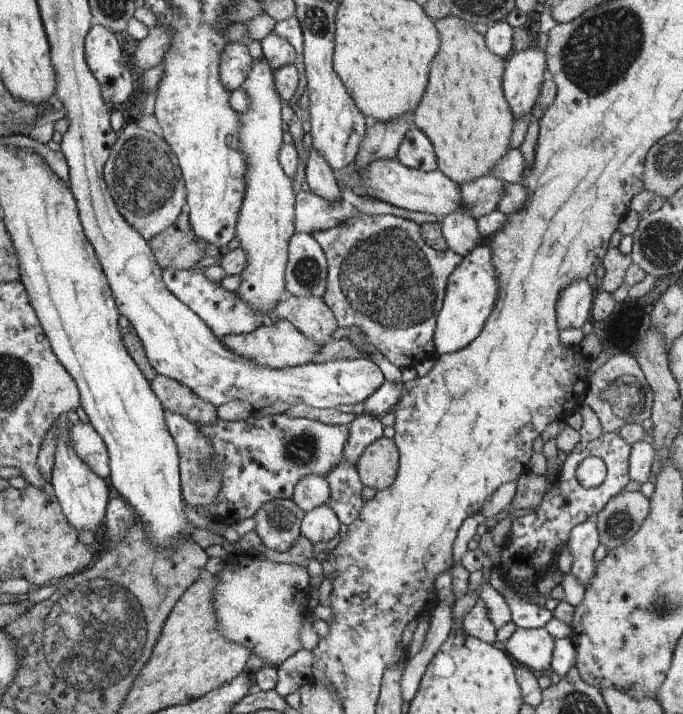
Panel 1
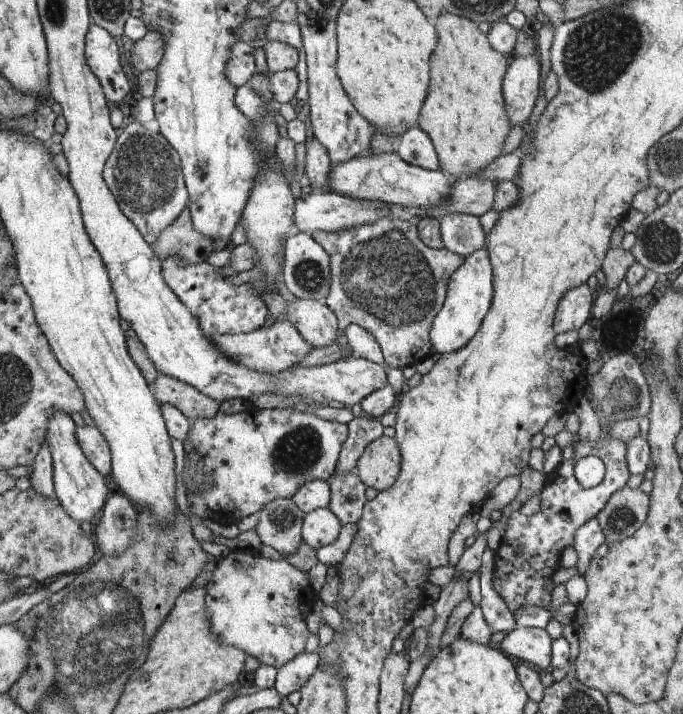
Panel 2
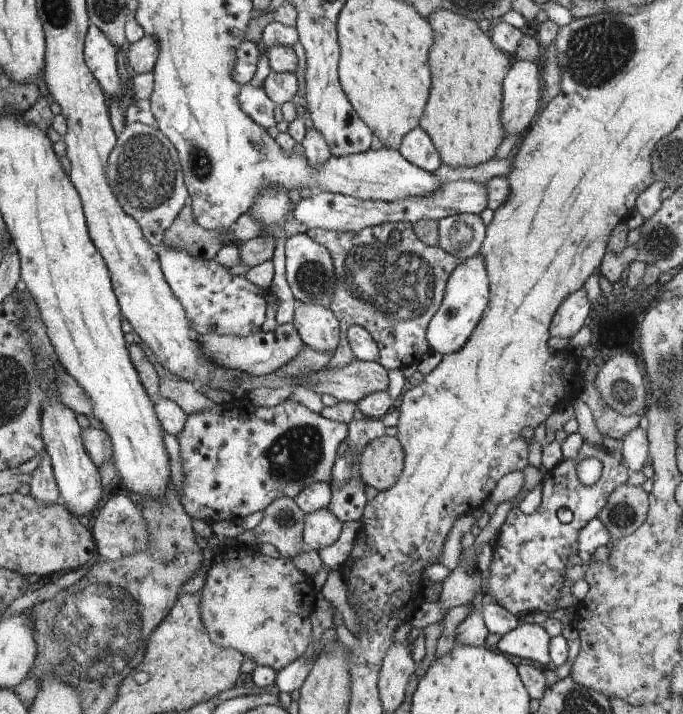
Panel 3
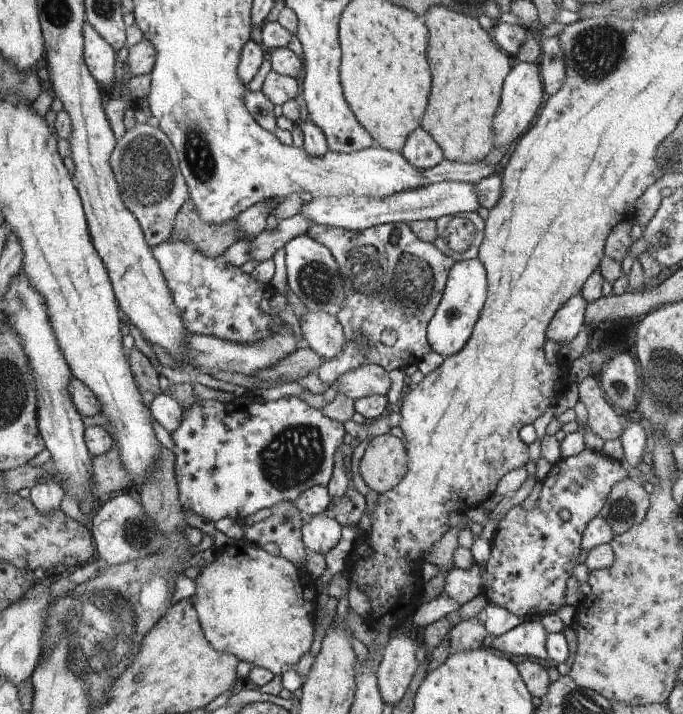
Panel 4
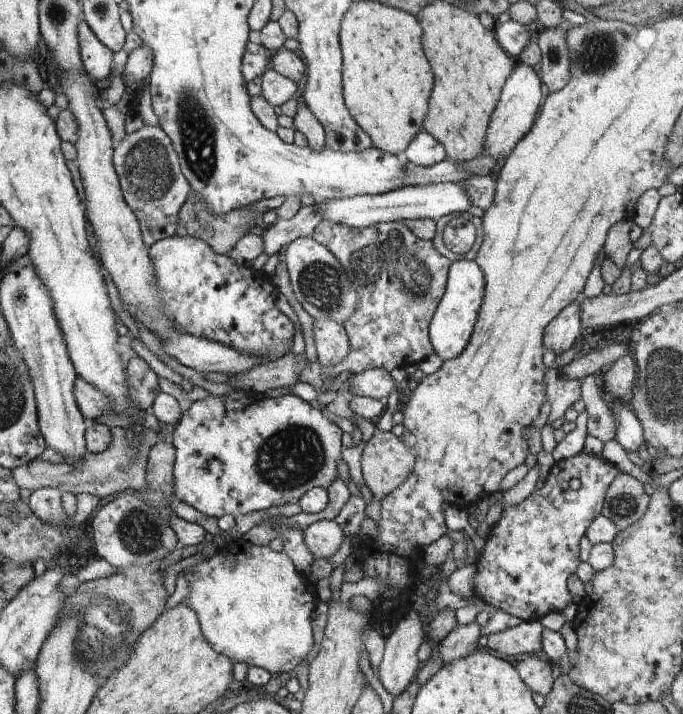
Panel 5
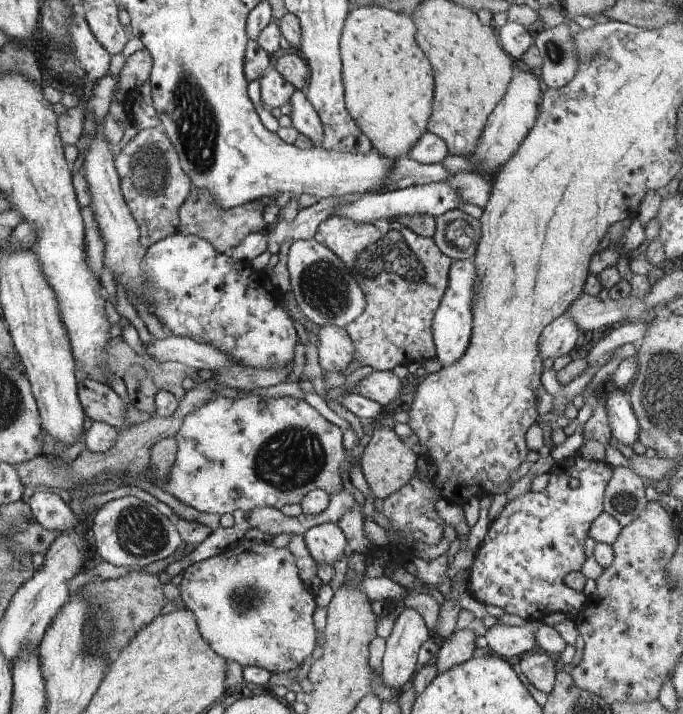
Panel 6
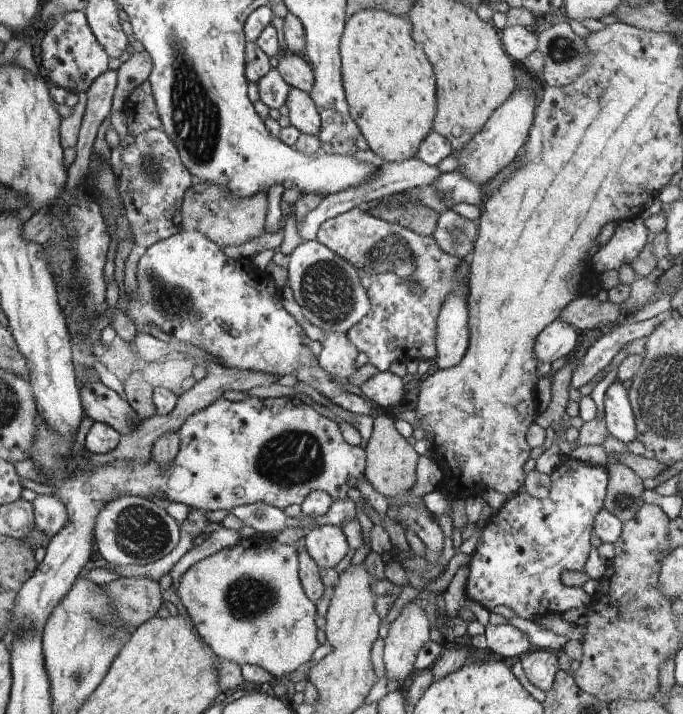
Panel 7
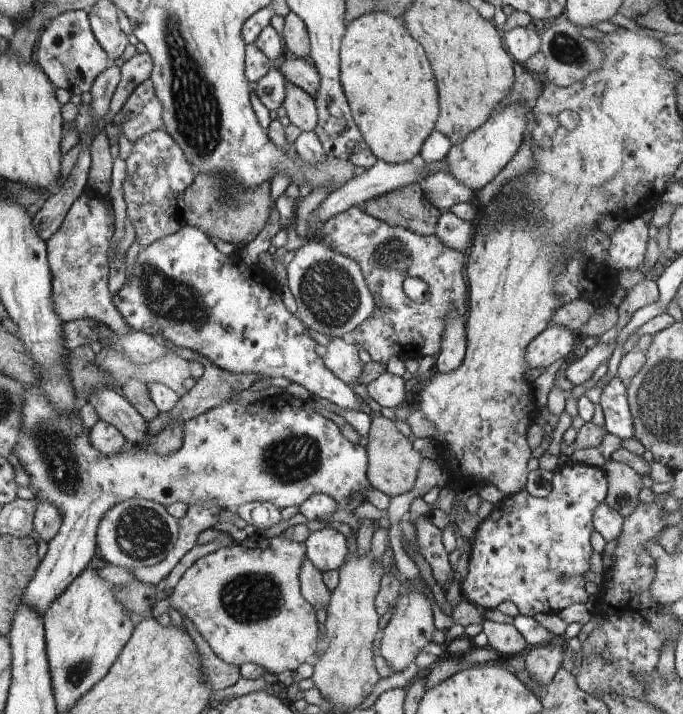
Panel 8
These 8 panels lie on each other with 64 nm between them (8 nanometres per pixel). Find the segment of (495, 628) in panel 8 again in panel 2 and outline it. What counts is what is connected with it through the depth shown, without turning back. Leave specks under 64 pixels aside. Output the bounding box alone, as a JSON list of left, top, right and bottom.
[498,626,553,670]

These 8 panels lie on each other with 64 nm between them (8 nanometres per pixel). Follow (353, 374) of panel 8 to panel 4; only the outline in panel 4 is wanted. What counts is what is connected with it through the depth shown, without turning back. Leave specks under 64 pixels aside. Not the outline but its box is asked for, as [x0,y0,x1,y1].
[300,309,347,362]

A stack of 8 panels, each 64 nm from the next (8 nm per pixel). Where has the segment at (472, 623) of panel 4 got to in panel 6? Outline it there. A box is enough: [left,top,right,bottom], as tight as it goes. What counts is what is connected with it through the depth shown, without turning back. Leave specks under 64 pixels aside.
[436,629,479,673]

